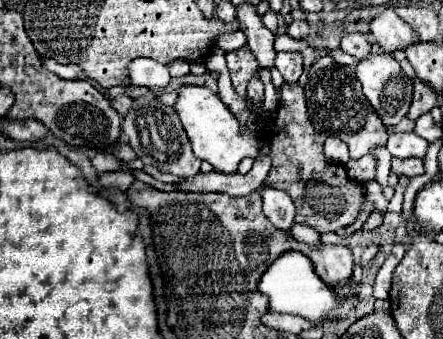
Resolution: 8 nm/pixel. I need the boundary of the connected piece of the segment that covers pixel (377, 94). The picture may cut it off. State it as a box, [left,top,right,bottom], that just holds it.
[356,55,412,127]

